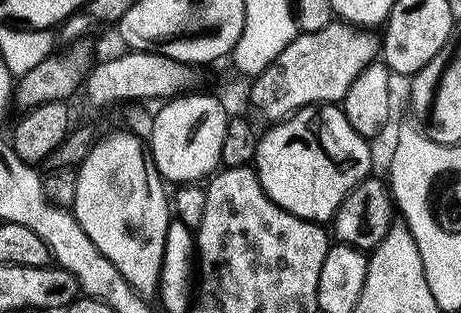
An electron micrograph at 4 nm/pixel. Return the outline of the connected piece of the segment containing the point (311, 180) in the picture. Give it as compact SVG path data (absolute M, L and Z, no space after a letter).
M339 105L304 106L265 130L259 135L254 163L260 187L274 204L299 218L331 223L342 200L373 173L369 139L350 128Z

